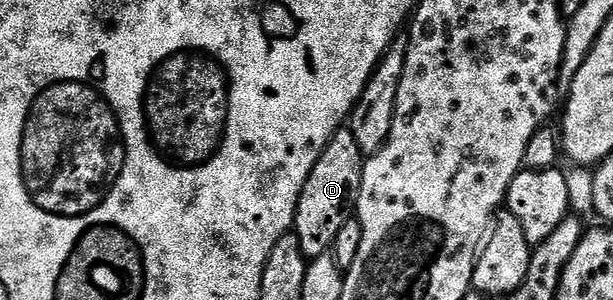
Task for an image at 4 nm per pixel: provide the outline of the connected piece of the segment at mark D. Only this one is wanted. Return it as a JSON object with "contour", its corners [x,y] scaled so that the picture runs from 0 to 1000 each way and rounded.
{"contour":[[[555,427],[537,467],[530,507],[524,507],[517,547],[511,547],[511,573],[504,600],[498,600],[498,627],[485,680],[478,757],[485,800],[491,800],[491,840],[502,867],[535,843],[546,817],[550,773],[556,773],[581,710],[594,537],[595,520],[589,493],[582,493],[582,467],[576,467],[571,430]]]}

